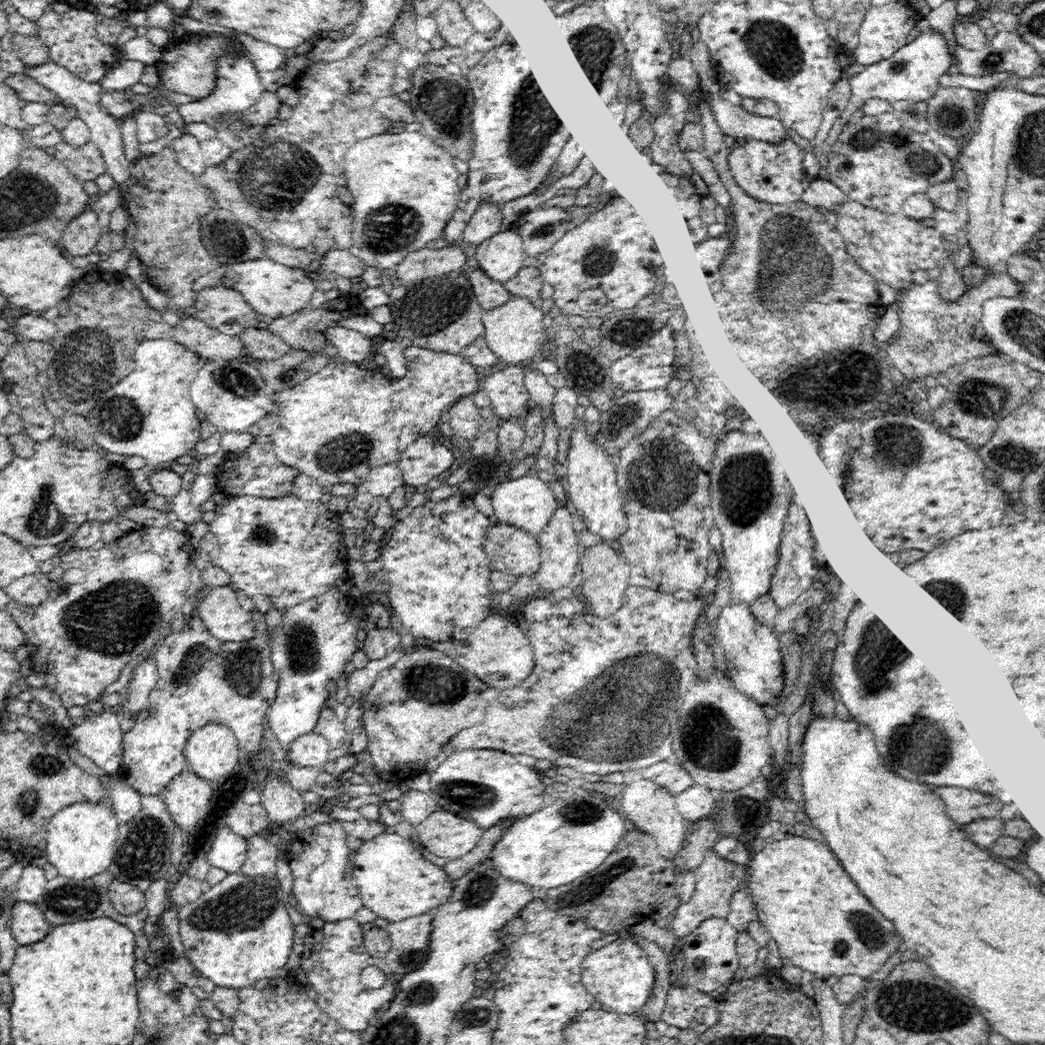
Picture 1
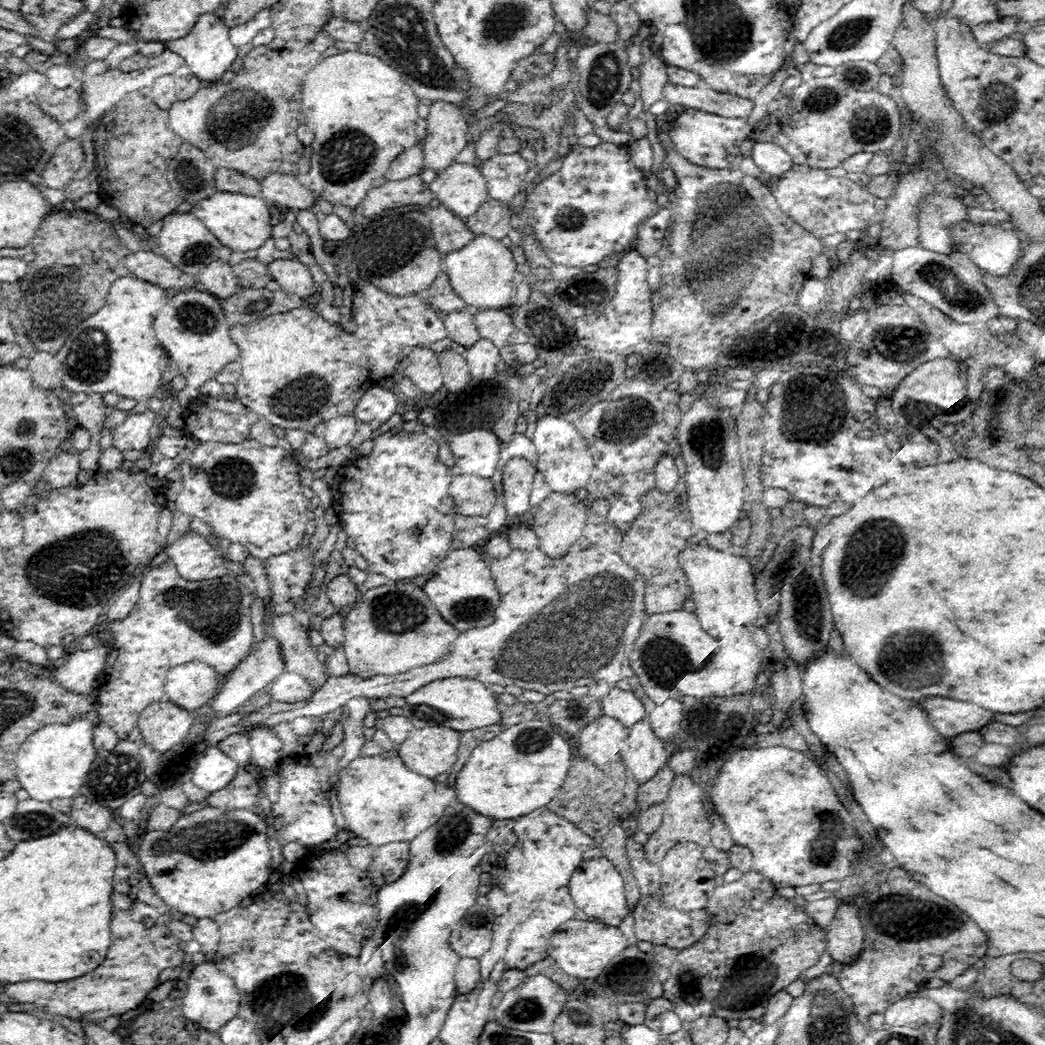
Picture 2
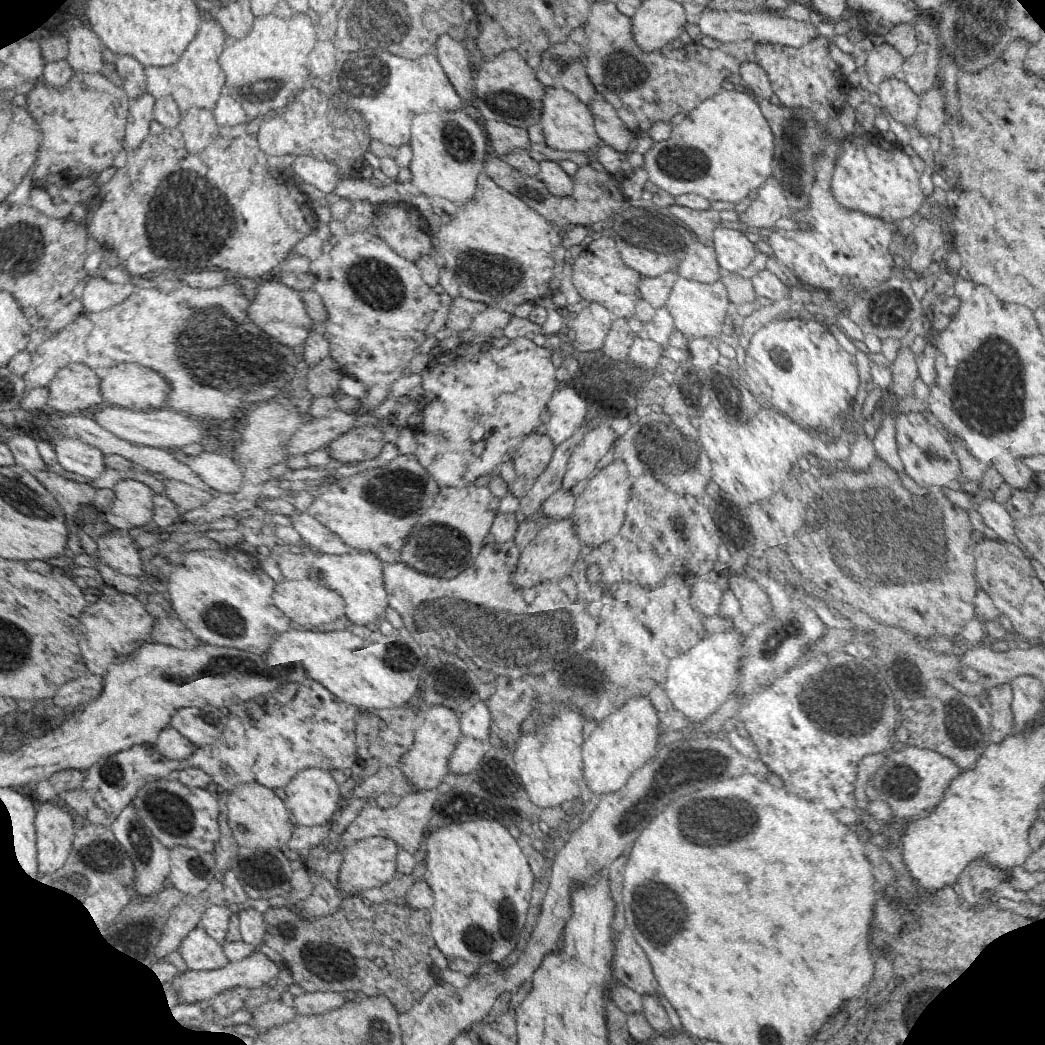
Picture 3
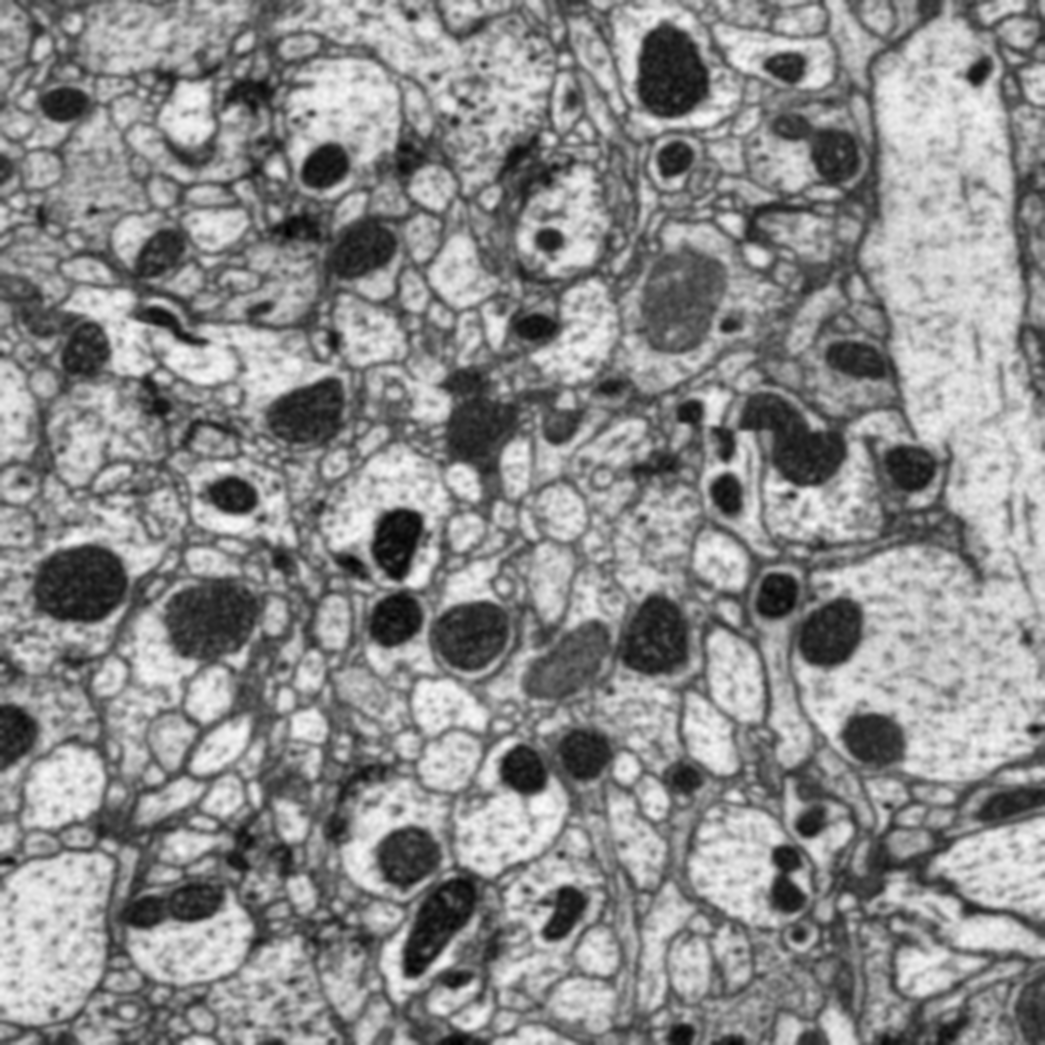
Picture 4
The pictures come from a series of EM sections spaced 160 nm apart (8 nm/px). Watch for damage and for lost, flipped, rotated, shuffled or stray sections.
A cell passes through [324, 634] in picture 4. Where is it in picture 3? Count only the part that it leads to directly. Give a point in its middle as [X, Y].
[359, 445]

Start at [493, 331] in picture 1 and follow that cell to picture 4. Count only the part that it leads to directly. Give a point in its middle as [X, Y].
[456, 276]

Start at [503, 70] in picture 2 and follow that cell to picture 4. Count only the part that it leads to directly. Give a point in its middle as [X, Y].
[464, 6]

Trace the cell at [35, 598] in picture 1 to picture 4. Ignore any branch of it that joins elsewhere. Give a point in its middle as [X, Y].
[11, 528]

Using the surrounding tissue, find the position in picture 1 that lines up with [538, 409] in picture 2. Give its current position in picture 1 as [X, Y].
[573, 456]

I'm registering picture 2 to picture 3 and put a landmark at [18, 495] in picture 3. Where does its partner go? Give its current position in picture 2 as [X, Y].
[202, 845]

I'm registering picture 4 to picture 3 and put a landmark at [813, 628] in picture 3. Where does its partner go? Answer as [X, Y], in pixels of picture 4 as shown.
[702, 412]

